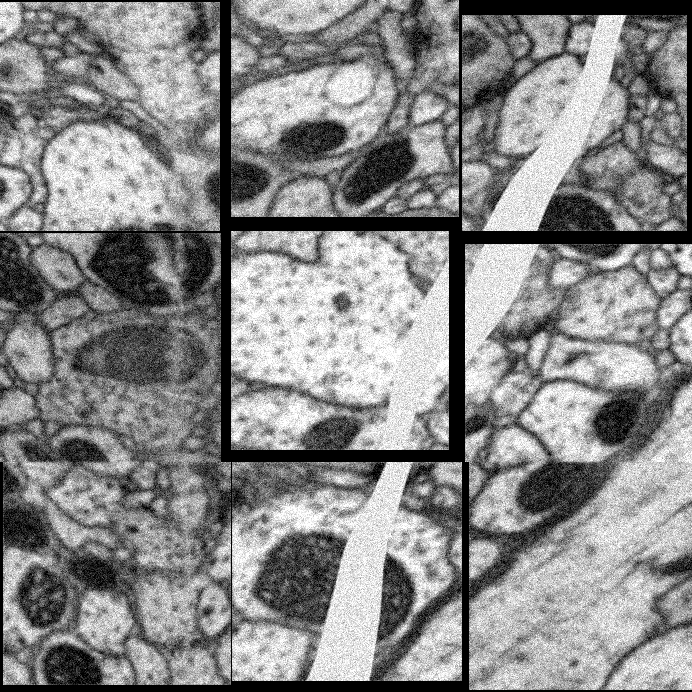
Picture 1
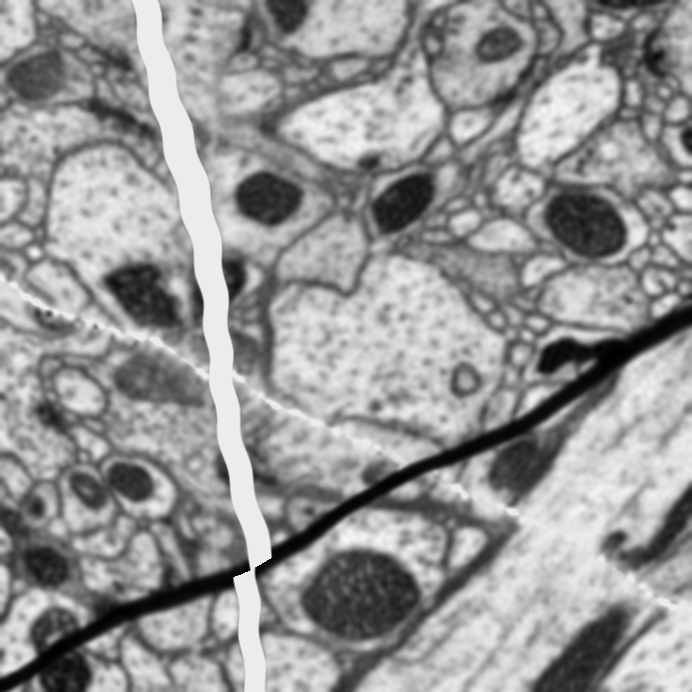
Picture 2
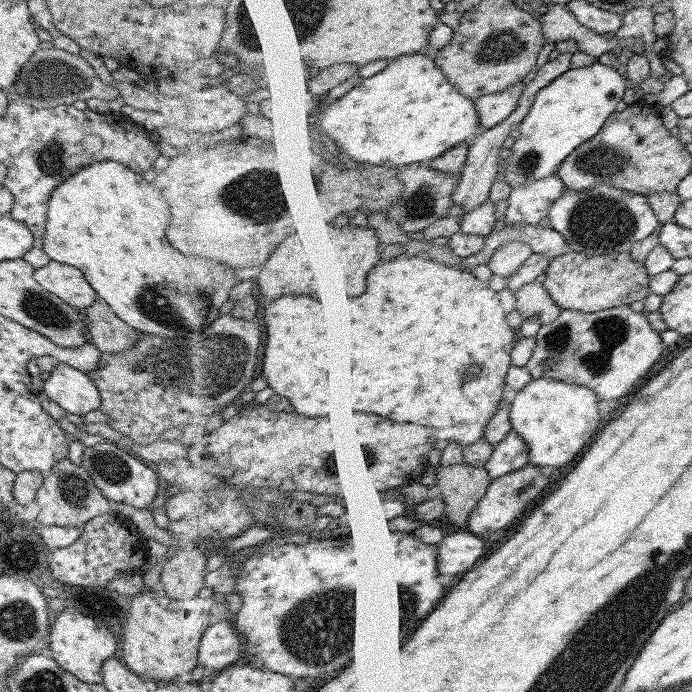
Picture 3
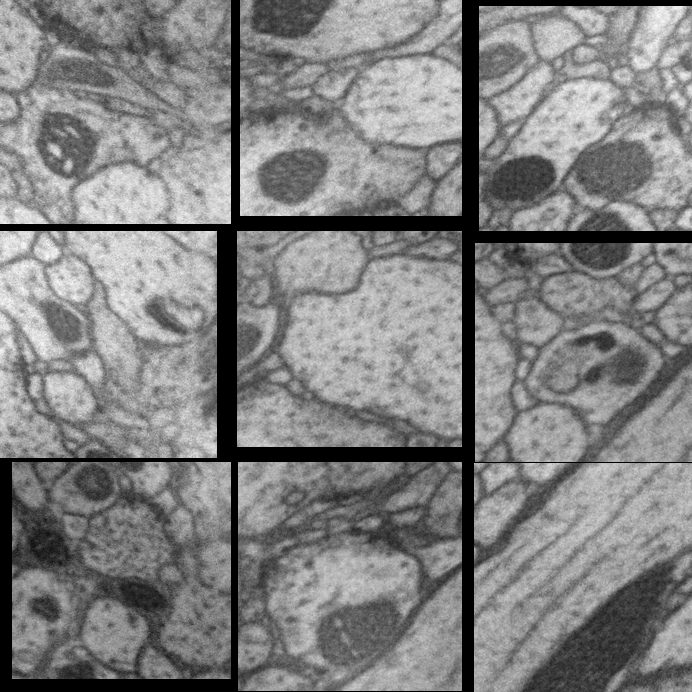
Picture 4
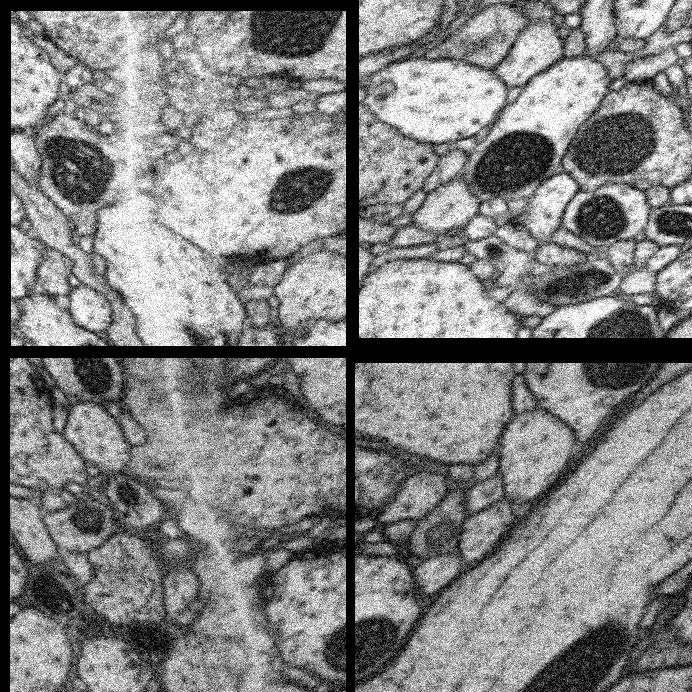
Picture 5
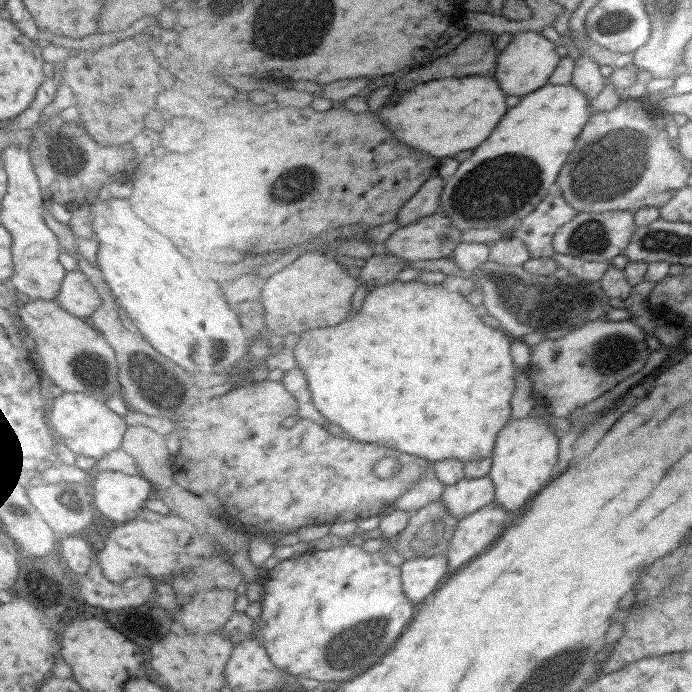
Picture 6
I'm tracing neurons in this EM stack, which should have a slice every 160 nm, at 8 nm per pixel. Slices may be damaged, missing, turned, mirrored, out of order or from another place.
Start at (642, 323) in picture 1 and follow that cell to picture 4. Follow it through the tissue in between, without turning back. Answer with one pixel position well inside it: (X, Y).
(572, 294)

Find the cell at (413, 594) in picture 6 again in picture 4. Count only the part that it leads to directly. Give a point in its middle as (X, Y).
(445, 557)

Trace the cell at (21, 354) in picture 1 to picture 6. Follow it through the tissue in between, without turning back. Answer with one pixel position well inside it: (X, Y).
(86, 426)

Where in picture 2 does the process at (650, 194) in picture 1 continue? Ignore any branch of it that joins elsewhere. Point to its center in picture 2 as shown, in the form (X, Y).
(655, 203)

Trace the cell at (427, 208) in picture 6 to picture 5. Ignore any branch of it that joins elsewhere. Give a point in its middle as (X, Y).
(450, 166)

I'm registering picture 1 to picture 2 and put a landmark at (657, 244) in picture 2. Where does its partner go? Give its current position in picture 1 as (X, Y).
(663, 249)

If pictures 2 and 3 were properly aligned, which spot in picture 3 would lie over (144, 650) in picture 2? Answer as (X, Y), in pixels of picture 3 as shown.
(129, 668)

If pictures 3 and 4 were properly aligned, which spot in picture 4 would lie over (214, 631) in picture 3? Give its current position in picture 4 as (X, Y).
(244, 625)

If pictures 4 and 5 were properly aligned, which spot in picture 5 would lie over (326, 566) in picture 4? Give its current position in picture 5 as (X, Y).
(327, 571)

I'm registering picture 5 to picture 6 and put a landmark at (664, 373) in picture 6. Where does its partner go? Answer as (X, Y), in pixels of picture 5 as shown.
(671, 380)

